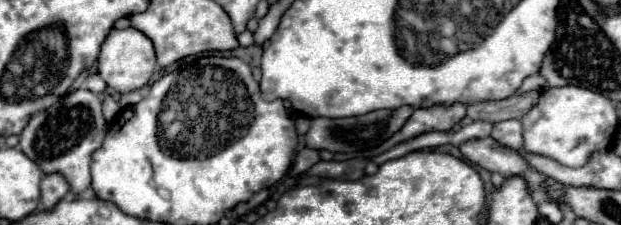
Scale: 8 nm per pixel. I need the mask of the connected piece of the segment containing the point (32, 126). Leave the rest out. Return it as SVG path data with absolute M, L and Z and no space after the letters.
M77 89L59 99L59 103L47 107L47 111L35 113L29 119L27 127L21 131L19 145L21 151L41 167L43 173L53 171L63 173L71 185L71 191L79 193L91 185L89 175L91 155L95 149L101 147L103 139L105 139L105 117L101 111L99 95L87 89Z

